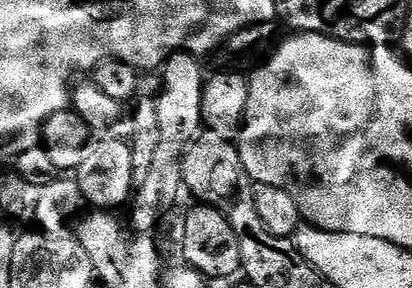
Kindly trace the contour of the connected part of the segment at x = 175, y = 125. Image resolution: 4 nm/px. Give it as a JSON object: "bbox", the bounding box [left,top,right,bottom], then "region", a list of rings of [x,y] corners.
{"bbox":[131,50,206,234],"region":[[[181,50],[172,53],[165,59],[159,78],[162,82],[159,95],[156,96],[158,106],[158,126],[160,127],[160,141],[158,150],[154,154],[154,162],[150,171],[146,173],[146,182],[138,185],[131,201],[132,224],[135,231],[140,234],[148,234],[152,227],[160,220],[163,212],[168,212],[176,204],[180,192],[182,196],[182,166],[180,157],[185,148],[194,137],[202,131],[202,94],[204,93],[204,81],[206,72],[200,69],[201,61],[191,51]]]}

